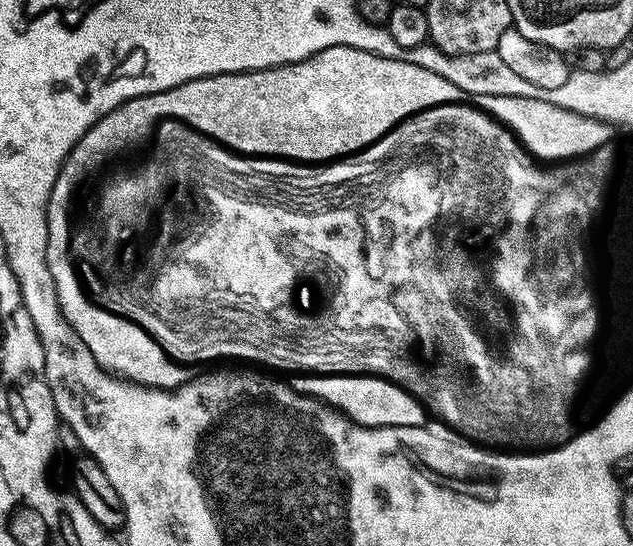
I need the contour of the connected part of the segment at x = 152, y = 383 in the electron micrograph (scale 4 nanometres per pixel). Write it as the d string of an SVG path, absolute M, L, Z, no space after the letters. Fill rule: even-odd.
M334 45L292 65L193 79L169 91L141 95L113 107L109 115L97 119L77 139L49 195L45 259L49 275L53 275L60 316L80 335L100 368L114 376L162 391L175 391L188 384L188 370L184 366L173 363L142 327L96 305L85 292L81 277L71 270L73 256L67 229L71 192L86 173L113 156L115 149L123 149L134 141L146 142L160 121L183 121L212 141L243 155L262 155L292 163L330 163L366 149L415 113L436 109L438 105L453 105L464 97L453 83L415 63L381 59L369 51L357 51L357 47Z

